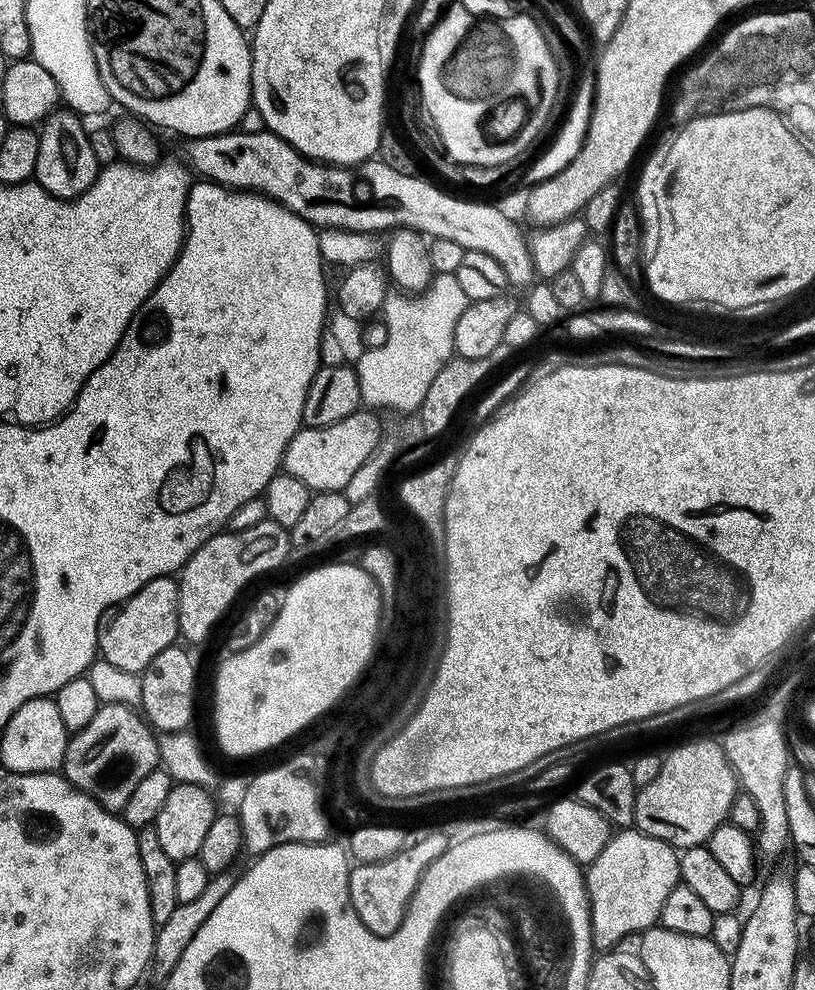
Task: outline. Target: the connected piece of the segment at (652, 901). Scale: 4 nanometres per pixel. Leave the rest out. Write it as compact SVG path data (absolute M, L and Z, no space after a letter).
M639 830L617 831L602 850L602 854L598 854L598 858L594 858L594 862L586 868L584 886L588 893L588 914L592 918L591 947L600 948L596 950L607 950L619 940L653 927L660 919L662 902L666 902L666 894L670 894L670 890L674 890L679 883L681 878L677 849Z

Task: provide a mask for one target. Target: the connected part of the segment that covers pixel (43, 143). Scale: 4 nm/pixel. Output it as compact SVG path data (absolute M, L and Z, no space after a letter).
M57 110L51 112L38 128L40 141L34 180L59 200L77 200L83 192L90 190L101 170L101 164L94 158L93 147L90 146L89 129L84 128L83 123L85 121L71 110Z

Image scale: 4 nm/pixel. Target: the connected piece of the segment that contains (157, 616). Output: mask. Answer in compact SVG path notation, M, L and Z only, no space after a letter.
M159 576L146 582L146 586L139 588L129 600L125 600L123 604L119 605L96 631L96 646L103 660L110 662L110 666L118 666L118 670L140 674L143 673L146 666L150 666L150 662L154 658L158 658L158 654L162 654L162 650L173 647L180 636L178 626L179 589L179 583L172 576Z

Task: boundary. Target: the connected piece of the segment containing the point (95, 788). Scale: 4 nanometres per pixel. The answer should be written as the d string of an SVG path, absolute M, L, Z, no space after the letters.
M101 704L99 710L82 726L82 730L68 737L62 774L78 790L92 796L107 812L123 813L130 793L138 787L138 782L146 778L160 764L160 741L147 720L135 707L126 704Z

